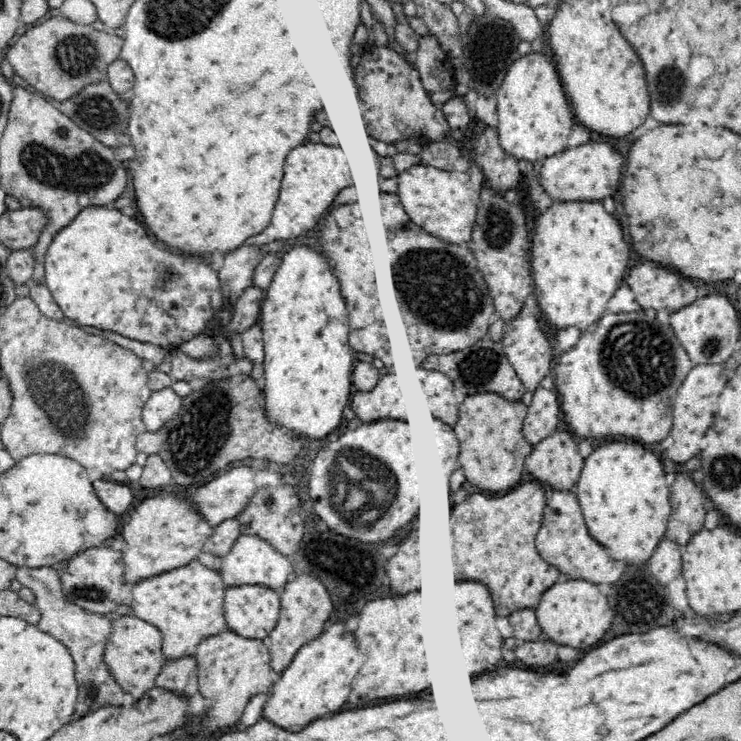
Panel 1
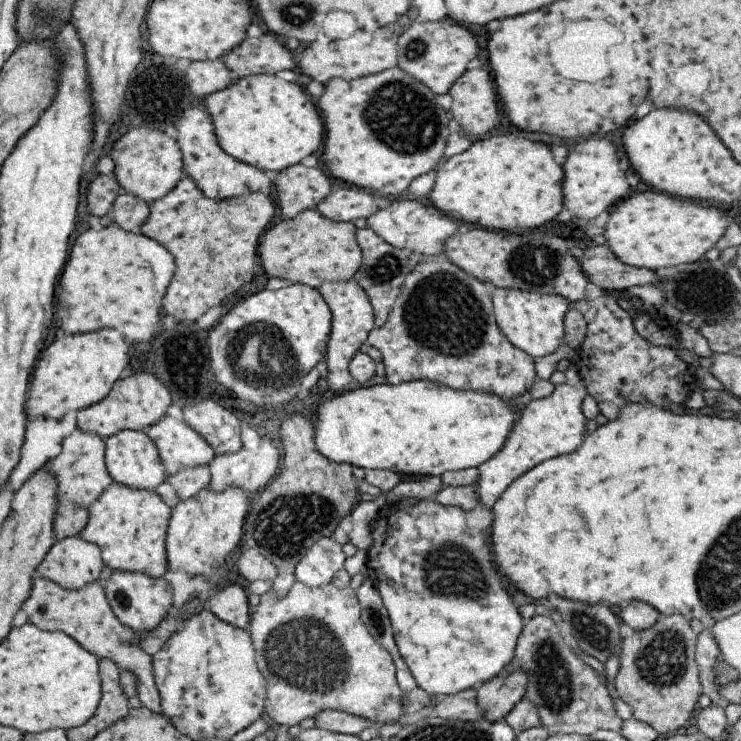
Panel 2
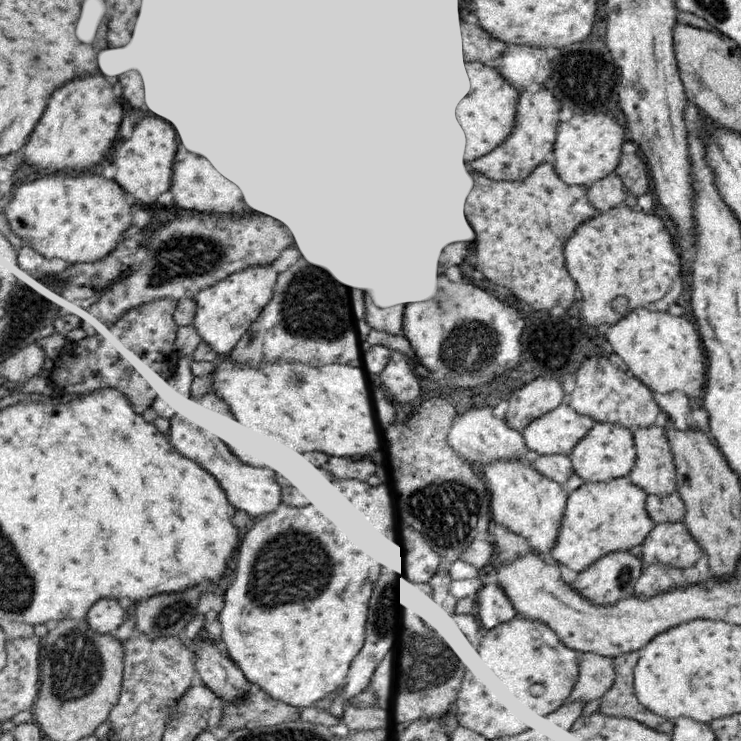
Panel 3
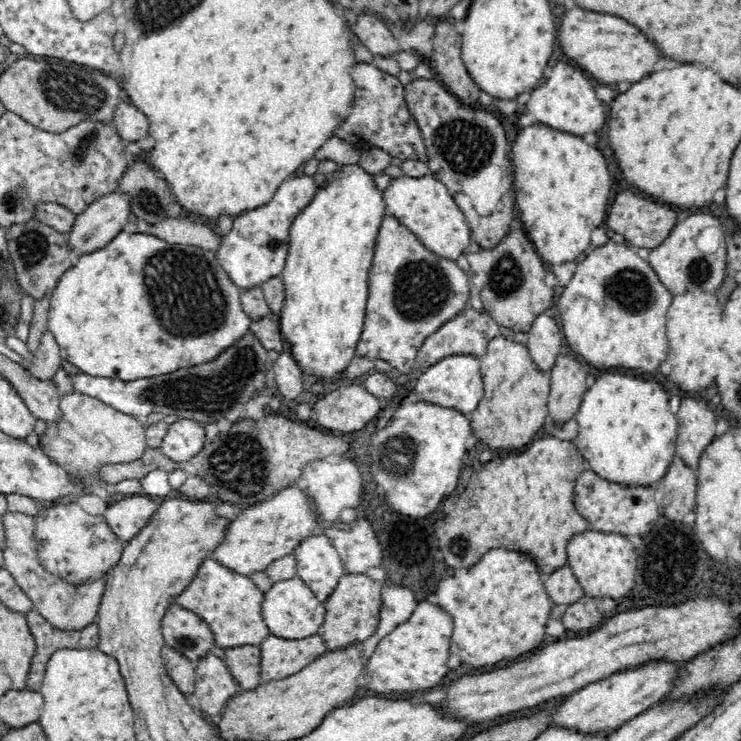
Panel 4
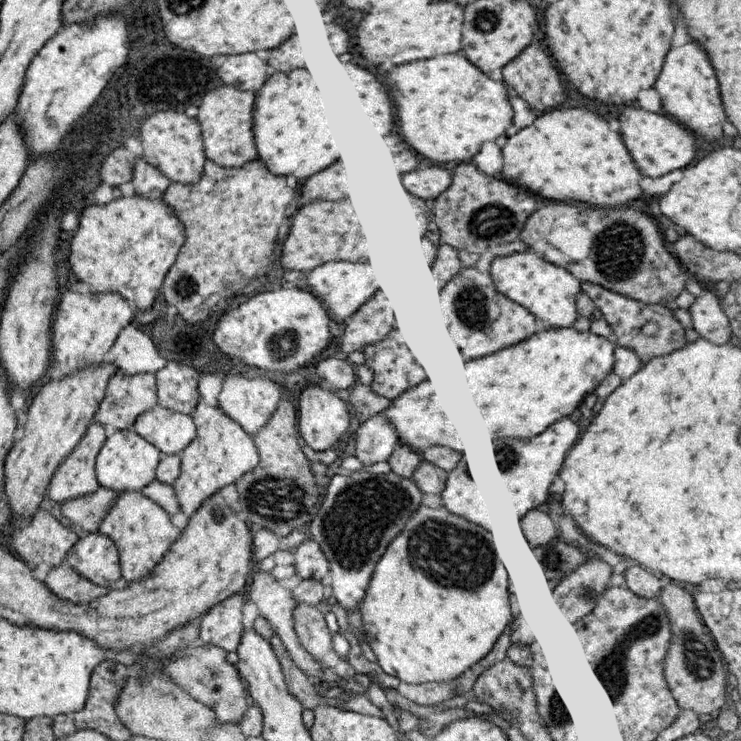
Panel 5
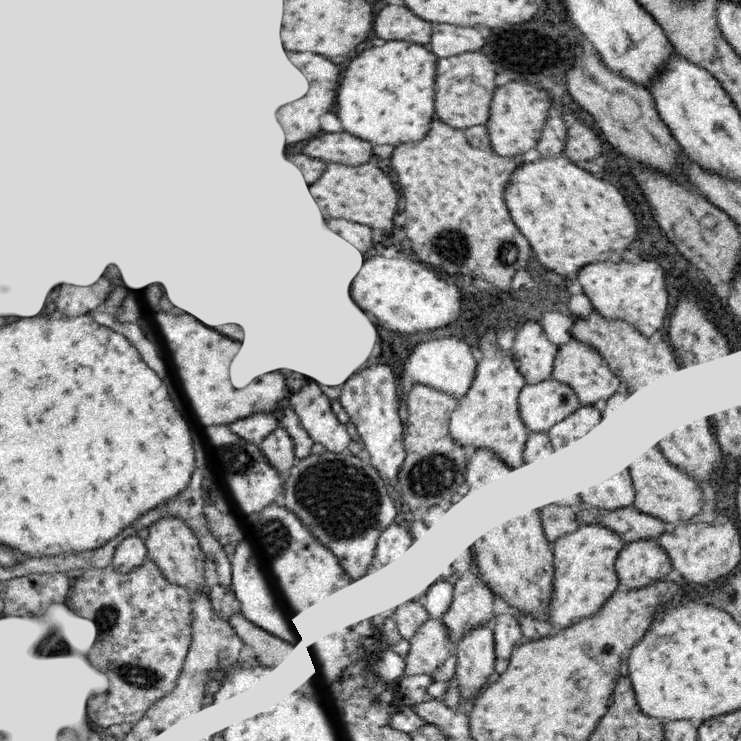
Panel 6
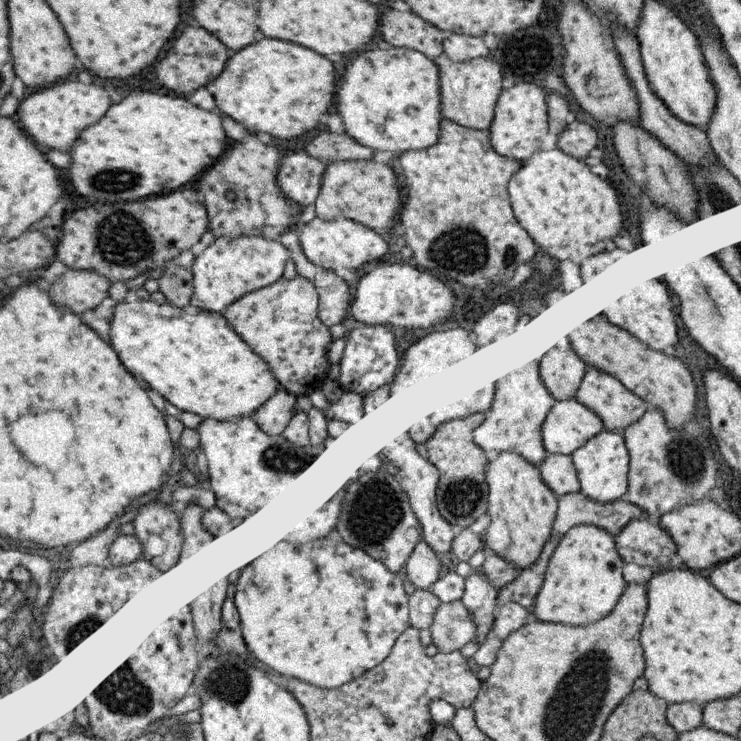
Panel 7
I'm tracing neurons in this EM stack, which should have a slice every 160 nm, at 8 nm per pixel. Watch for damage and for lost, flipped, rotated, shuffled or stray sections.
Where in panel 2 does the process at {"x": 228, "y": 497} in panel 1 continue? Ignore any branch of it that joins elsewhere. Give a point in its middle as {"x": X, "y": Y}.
{"x": 251, "y": 472}

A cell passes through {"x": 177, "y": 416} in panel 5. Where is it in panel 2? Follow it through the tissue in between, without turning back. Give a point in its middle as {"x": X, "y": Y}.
{"x": 180, "y": 447}

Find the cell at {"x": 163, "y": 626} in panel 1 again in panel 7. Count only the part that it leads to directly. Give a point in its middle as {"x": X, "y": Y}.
{"x": 584, "y": 578}

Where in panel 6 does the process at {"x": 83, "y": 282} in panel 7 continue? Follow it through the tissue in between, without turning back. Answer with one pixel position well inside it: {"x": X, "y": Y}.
{"x": 78, "y": 295}

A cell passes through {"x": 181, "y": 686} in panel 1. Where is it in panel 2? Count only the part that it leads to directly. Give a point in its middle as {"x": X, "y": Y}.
{"x": 70, "y": 520}

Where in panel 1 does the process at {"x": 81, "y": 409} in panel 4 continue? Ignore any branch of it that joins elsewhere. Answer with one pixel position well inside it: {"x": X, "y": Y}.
{"x": 72, "y": 394}

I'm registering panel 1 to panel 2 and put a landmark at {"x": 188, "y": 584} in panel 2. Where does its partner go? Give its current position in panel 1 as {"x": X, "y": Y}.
{"x": 132, "y": 539}

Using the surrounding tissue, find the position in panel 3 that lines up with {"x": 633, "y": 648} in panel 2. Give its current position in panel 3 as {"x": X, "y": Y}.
{"x": 102, "y": 658}

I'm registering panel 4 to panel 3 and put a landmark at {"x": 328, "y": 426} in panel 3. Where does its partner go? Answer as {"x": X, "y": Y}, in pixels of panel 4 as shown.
{"x": 301, "y": 309}

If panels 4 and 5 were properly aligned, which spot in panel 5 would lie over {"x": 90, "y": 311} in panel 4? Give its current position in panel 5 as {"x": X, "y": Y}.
{"x": 435, "y": 651}

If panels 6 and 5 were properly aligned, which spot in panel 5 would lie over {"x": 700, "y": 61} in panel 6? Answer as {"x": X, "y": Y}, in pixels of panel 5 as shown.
{"x": 19, "y": 72}

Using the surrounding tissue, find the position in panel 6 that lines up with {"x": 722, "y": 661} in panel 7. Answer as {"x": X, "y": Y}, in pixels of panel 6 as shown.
{"x": 715, "y": 666}

